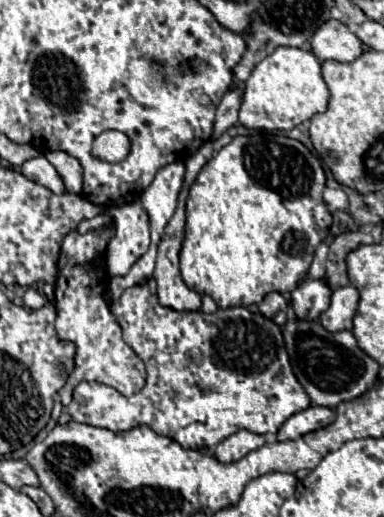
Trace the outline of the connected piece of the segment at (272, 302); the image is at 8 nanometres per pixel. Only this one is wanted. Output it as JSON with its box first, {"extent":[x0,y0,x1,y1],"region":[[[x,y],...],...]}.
{"extent":[257,292,291,326],"region":[[[271,292],[263,298],[263,302],[257,306],[259,312],[263,312],[263,316],[275,320],[279,326],[283,326],[287,322],[287,312],[291,308],[291,302],[285,300],[283,294],[279,292]]]}

